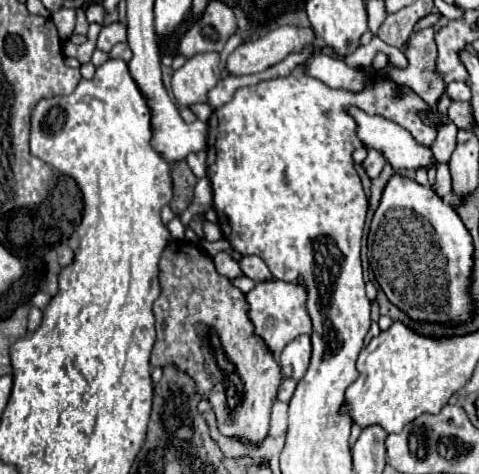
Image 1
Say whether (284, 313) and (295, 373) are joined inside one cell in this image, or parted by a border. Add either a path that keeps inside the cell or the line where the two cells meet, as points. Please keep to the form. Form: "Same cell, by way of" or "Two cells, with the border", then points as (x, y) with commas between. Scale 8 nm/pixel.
Two cells, with the border (279, 358), (288, 343), (291, 343), (300, 335), (311, 334)

